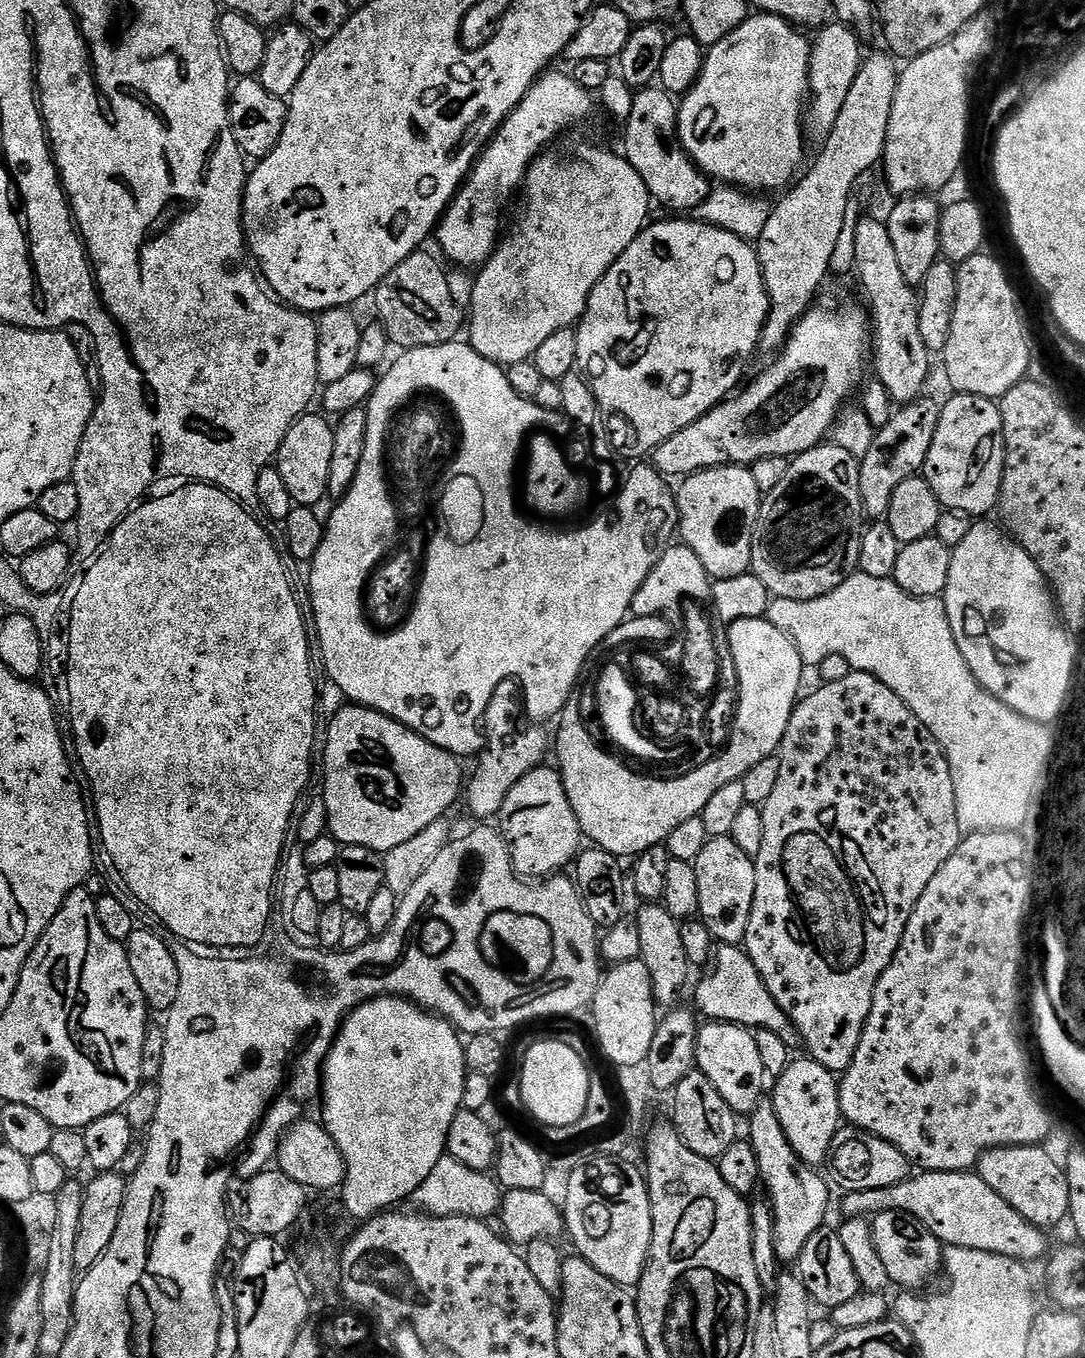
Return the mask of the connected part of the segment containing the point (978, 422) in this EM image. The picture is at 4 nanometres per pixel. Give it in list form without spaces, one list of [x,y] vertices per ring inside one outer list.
[[[974,394],[949,395],[948,401],[943,401],[940,409],[940,417],[938,418],[938,430],[934,430],[934,442],[930,442],[930,454],[926,454],[926,462],[924,463],[923,477],[926,482],[930,482],[930,490],[934,490],[934,494],[938,498],[941,509],[949,508],[950,510],[966,510],[968,514],[974,518],[984,518],[988,511],[995,509],[1000,502],[1000,487],[1002,486],[1002,478],[1004,477],[1004,423],[1002,422],[1002,414],[1000,413],[999,403],[995,400],[987,400],[981,396]]]

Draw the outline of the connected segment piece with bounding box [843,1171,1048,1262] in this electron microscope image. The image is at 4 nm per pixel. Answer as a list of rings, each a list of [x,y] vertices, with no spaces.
[[[925,1172],[909,1175],[907,1180],[898,1182],[892,1188],[882,1190],[855,1190],[847,1193],[849,1196],[844,1200],[844,1216],[851,1218],[862,1216],[871,1218],[877,1212],[910,1212],[926,1225],[940,1241],[945,1245],[957,1248],[977,1248],[983,1252],[1001,1252],[1003,1256],[1015,1256],[1025,1262],[1032,1262],[1035,1256],[1045,1255],[1044,1247],[1048,1240],[1043,1236],[1041,1229],[1037,1225],[1029,1224],[1028,1221],[1020,1217],[1011,1206],[978,1174],[967,1172]]]

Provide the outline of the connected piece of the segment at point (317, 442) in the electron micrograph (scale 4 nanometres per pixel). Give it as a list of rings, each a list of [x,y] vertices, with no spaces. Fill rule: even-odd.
[[[305,414],[290,426],[282,446],[276,451],[274,466],[290,490],[293,505],[315,509],[326,500],[330,482],[330,461],[334,454],[334,427],[320,416]]]

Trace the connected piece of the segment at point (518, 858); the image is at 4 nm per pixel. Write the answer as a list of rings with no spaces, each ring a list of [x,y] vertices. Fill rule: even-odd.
[[[545,766],[530,770],[506,794],[498,828],[508,843],[512,867],[524,878],[548,878],[571,865],[581,851],[580,823],[564,789],[559,771]],[[500,823],[500,824],[499,824]],[[536,876],[536,877],[528,877]]]

